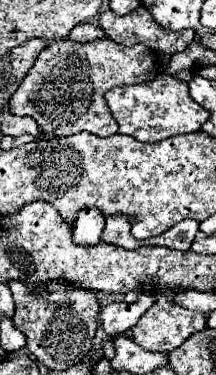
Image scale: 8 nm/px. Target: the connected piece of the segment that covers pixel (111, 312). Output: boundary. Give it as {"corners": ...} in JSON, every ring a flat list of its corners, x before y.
{"corners":[[139,293,135,303,116,302,102,308,101,325,107,335,119,335,137,325,139,317,155,303,153,295]]}

